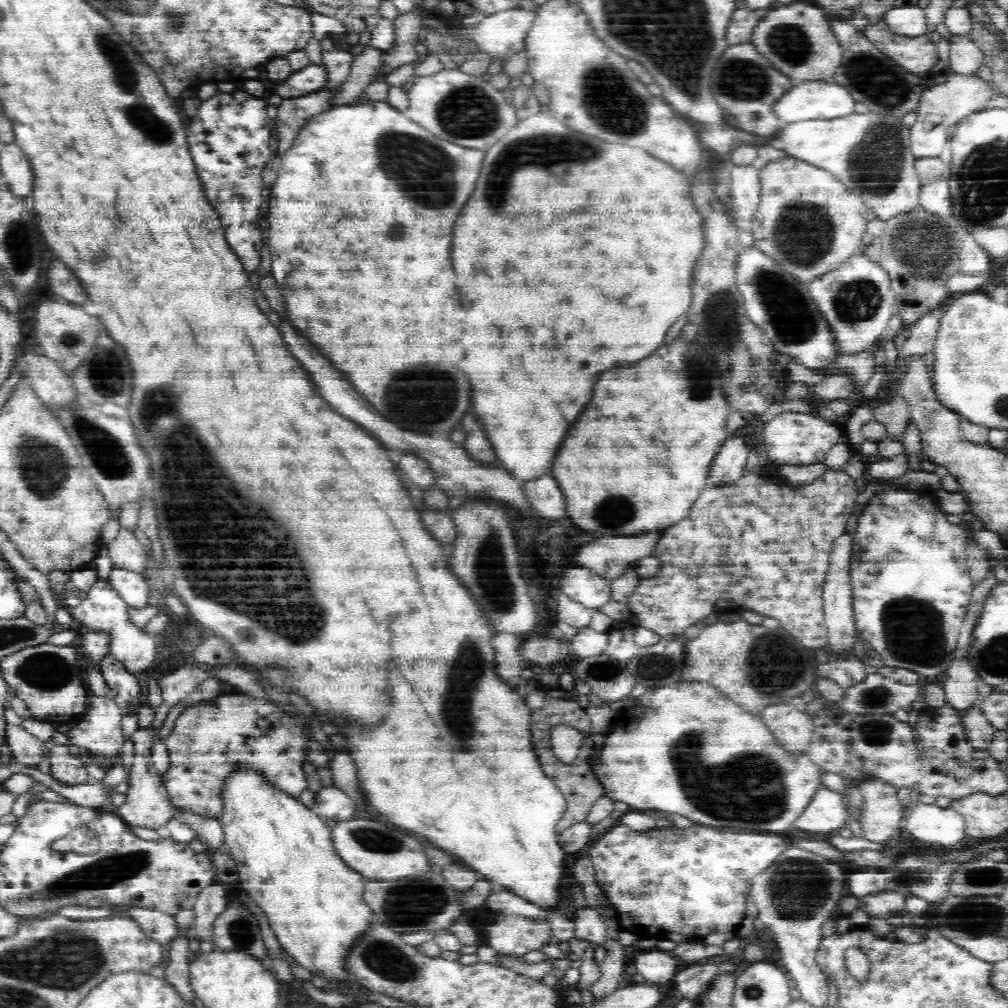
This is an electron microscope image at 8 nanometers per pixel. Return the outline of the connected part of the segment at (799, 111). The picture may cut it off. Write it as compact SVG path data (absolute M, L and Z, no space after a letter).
M828 82L795 84L774 104L773 113L784 124L806 119L832 119L854 113L856 100L844 86Z

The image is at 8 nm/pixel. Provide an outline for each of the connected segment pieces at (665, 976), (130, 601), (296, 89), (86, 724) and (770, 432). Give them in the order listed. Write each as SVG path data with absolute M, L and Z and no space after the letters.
M657 948L643 951L635 960L637 978L668 984L676 974L676 957Z
M112 568L108 581L127 606L132 608L148 606L148 583L141 573L123 568Z
M310 63L306 68L292 72L284 84L273 87L273 92L283 99L315 93L326 86L328 74L325 65Z
M92 696L90 709L84 713L84 720L78 720L76 728L68 734L74 750L90 748L89 752L94 752L94 756L102 756L102 764L120 756L125 741L120 732L120 722L127 711L112 698Z
M784 412L771 418L763 427L763 442L769 456L775 467L786 466L806 466L806 464L818 464L823 462L828 451L838 443L846 442L846 435L838 428L835 422L826 421L819 417L816 412Z

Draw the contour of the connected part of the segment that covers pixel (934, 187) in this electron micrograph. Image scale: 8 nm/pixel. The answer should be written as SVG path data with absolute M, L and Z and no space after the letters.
M938 178L936 181L922 185L920 188L919 206L937 215L940 218L951 216L952 203L950 200L949 182L946 178Z

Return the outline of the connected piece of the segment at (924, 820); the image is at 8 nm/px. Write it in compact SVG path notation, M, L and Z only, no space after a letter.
M920 803L912 811L908 818L906 818L905 829L909 832L912 838L930 846L954 847L966 838L966 821L964 817L956 812L951 806L942 808L936 804Z

